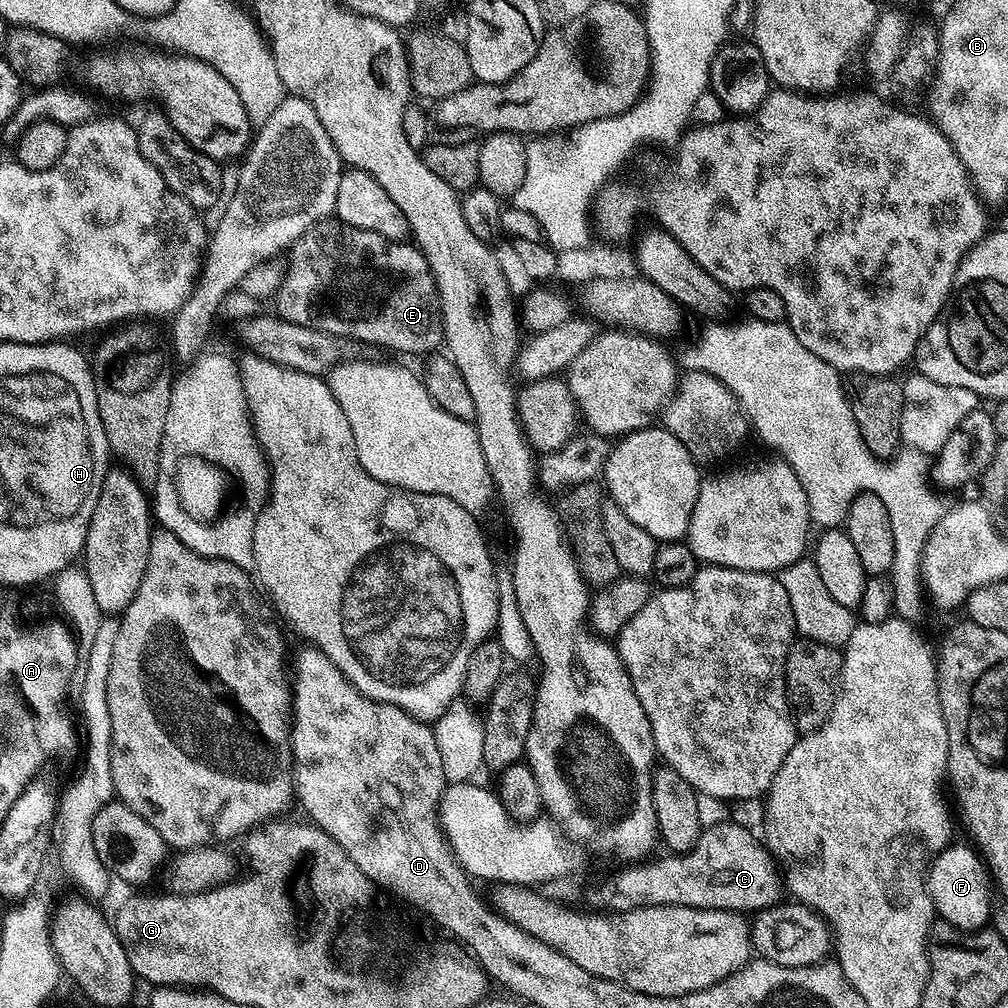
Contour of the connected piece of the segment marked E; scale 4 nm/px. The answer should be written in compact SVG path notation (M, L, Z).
M329 218L316 224L310 231L293 242L286 259L288 261L288 273L280 286L280 291L274 297L276 308L280 311L276 311L279 319L298 326L322 330L326 334L347 336L350 340L361 340L362 343L371 344L380 350L389 348L392 352L428 352L427 354L432 354L441 347L444 339L444 318L440 313L440 294L436 289L434 274L415 243L405 242L404 240L391 240L377 232L355 228L349 224L343 224L341 220Z

